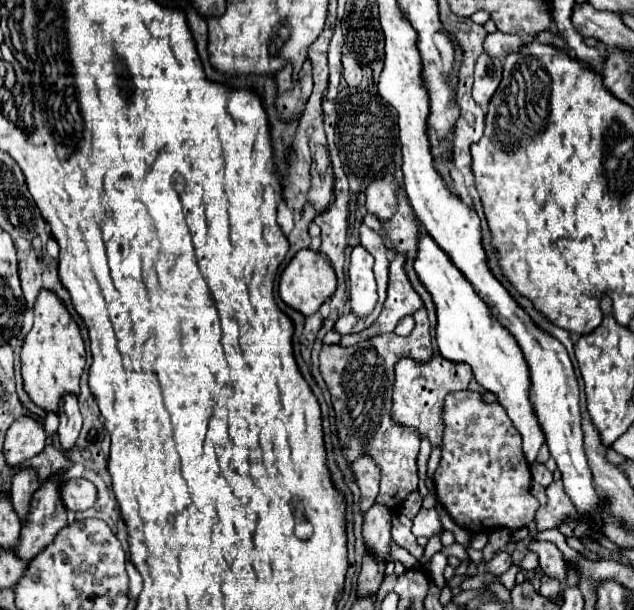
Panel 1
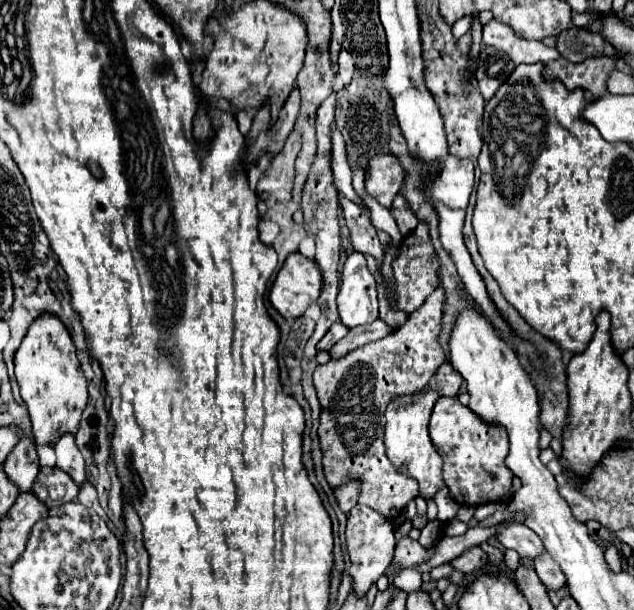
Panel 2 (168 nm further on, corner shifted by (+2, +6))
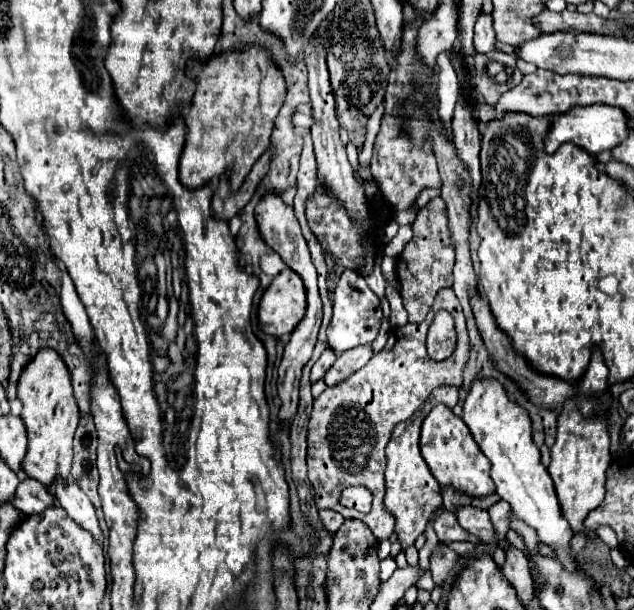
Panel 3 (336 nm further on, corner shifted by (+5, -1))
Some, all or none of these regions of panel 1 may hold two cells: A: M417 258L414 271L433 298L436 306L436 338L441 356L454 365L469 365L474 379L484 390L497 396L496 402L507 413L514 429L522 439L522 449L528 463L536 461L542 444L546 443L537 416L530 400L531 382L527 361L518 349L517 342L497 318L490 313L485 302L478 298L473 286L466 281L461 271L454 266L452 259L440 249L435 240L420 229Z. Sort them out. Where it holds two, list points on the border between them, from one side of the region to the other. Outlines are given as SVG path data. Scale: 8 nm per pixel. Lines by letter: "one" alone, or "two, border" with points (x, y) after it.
A: one

